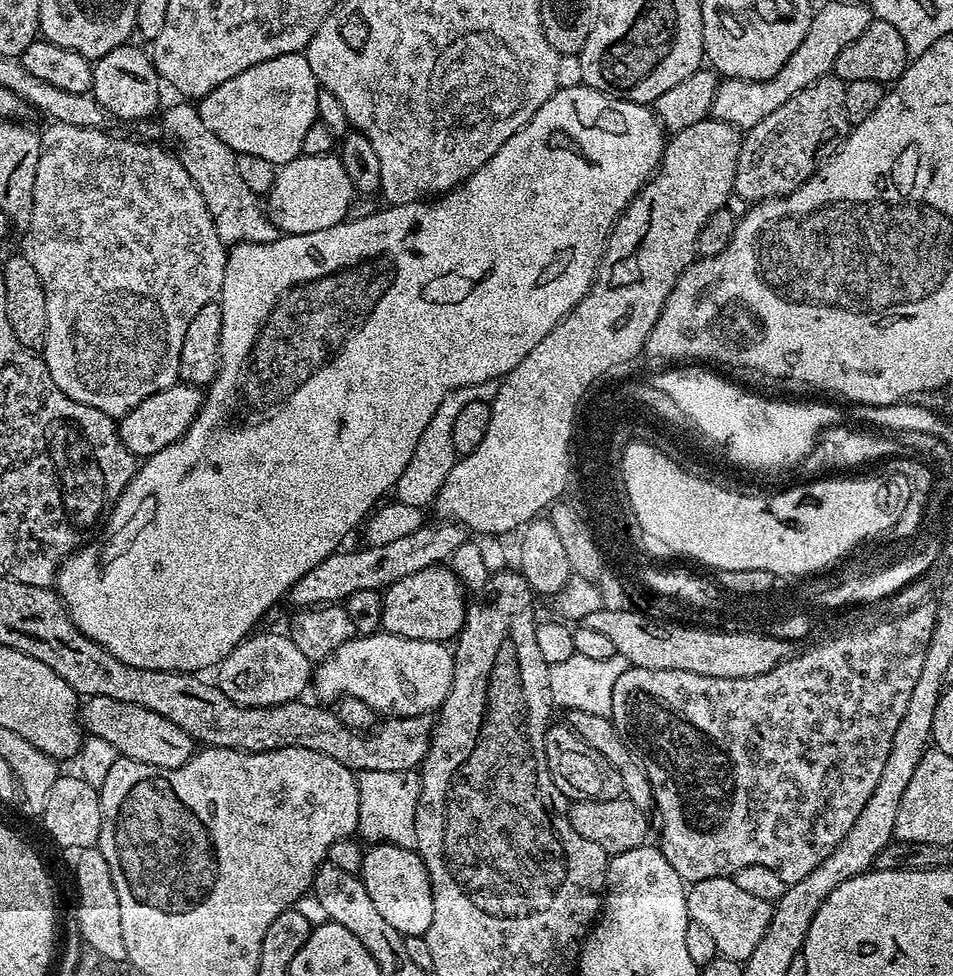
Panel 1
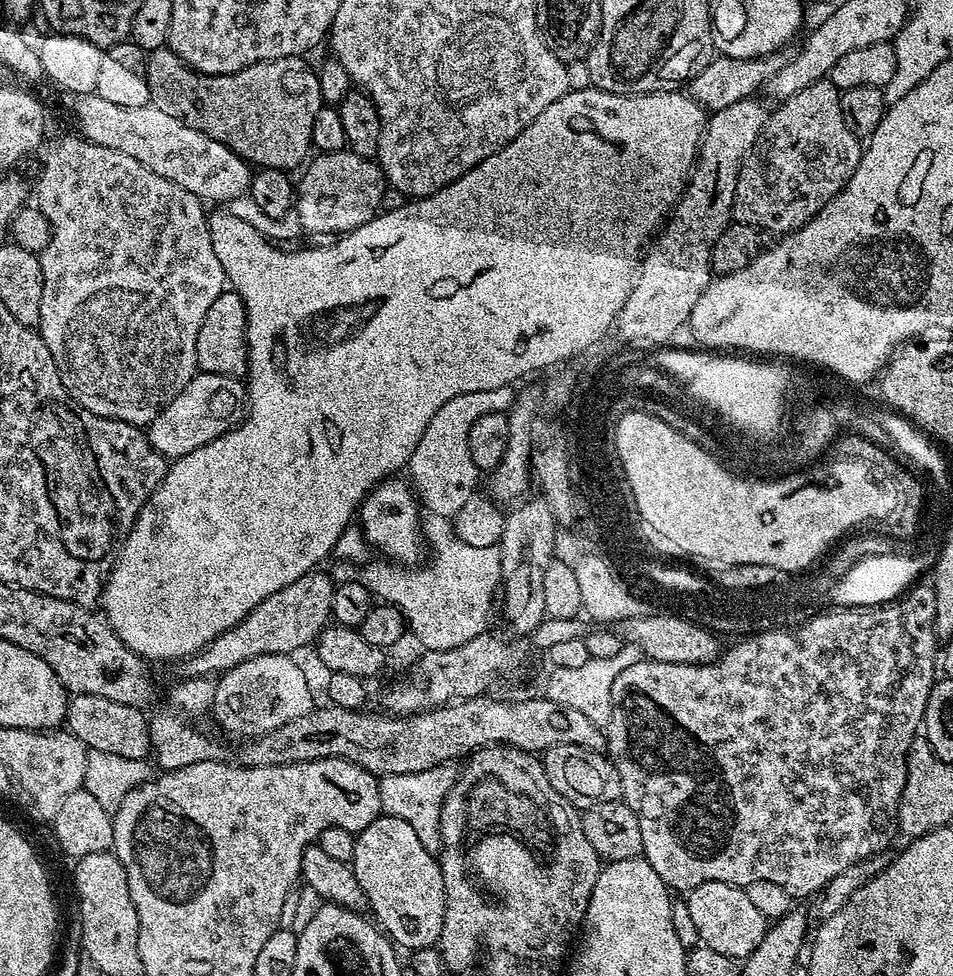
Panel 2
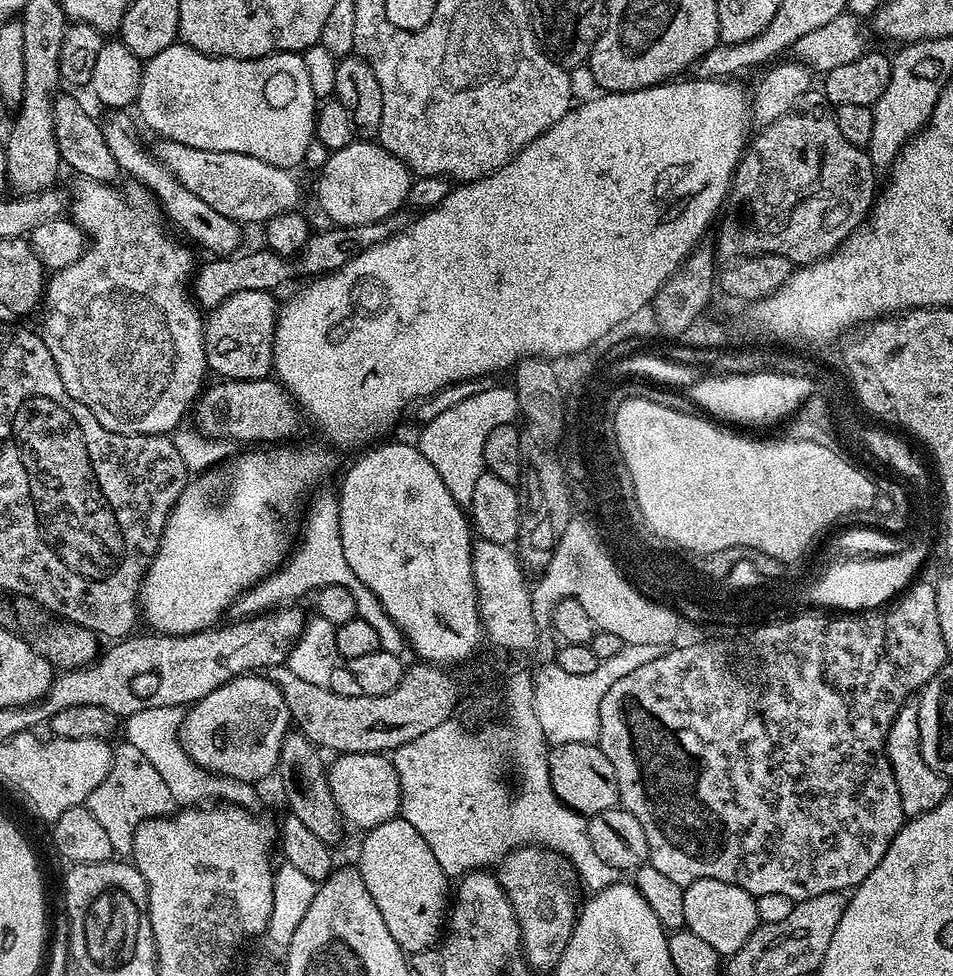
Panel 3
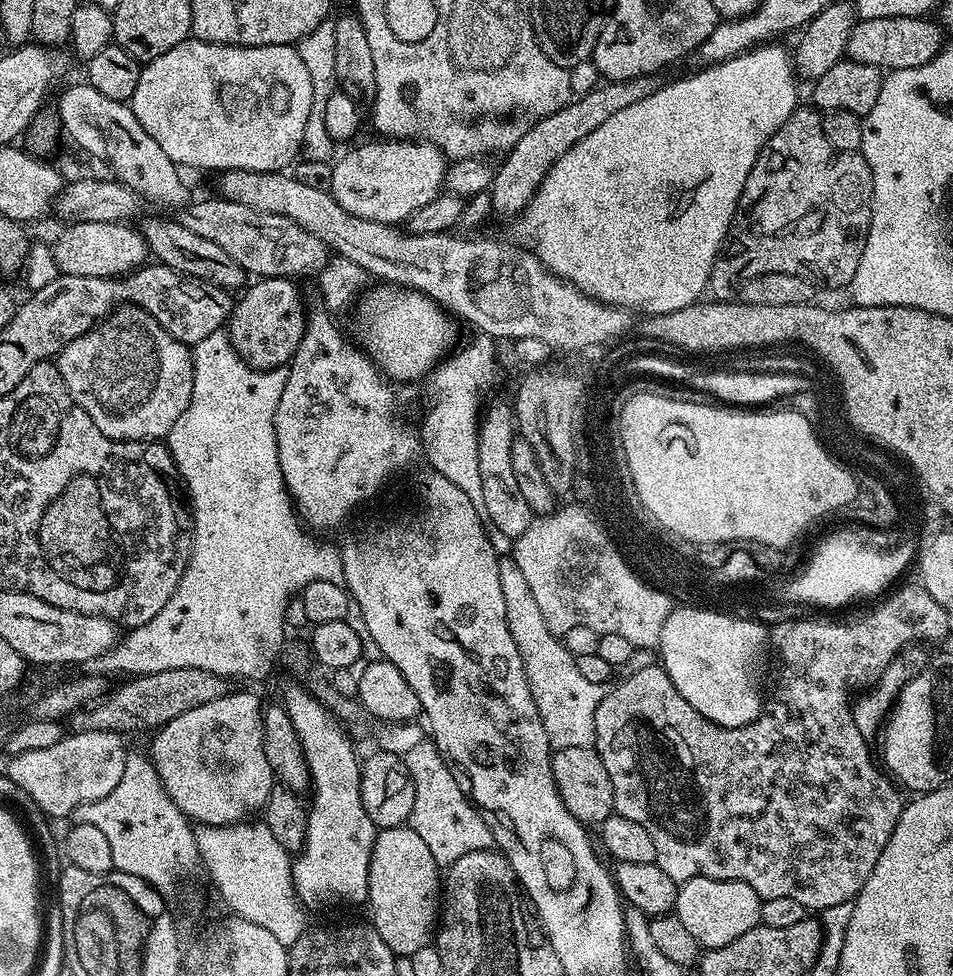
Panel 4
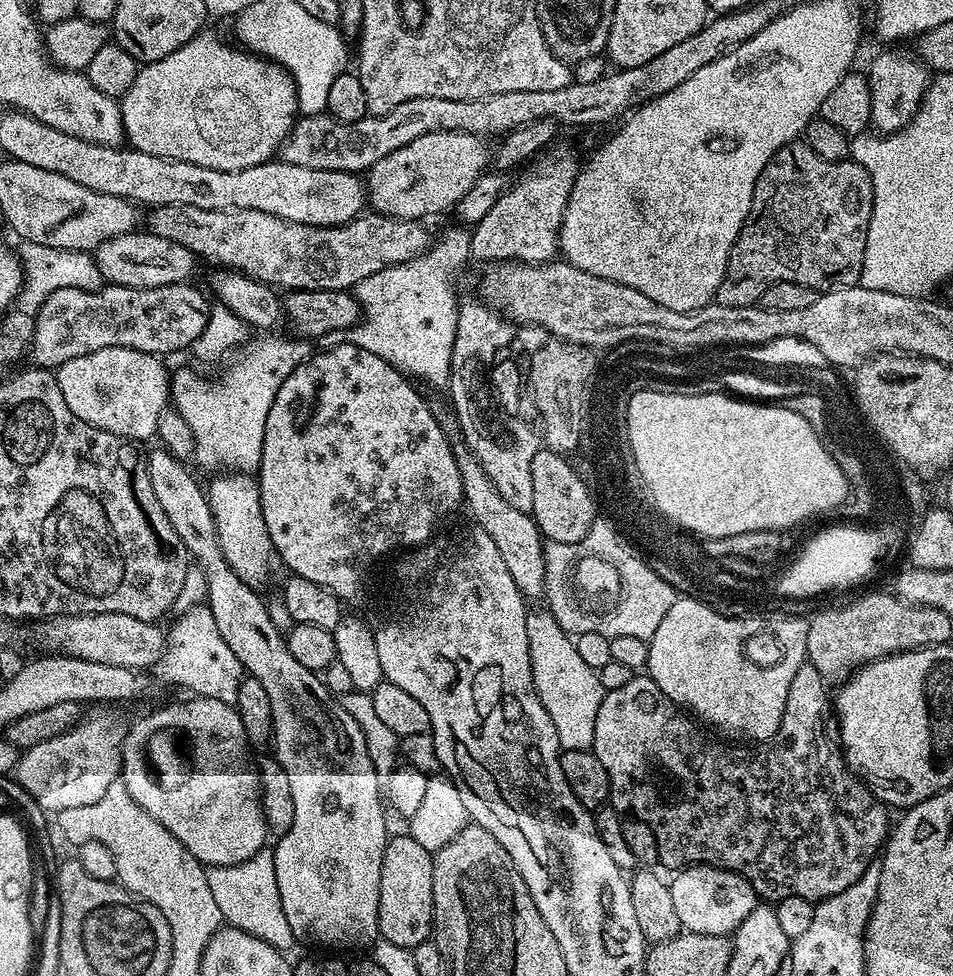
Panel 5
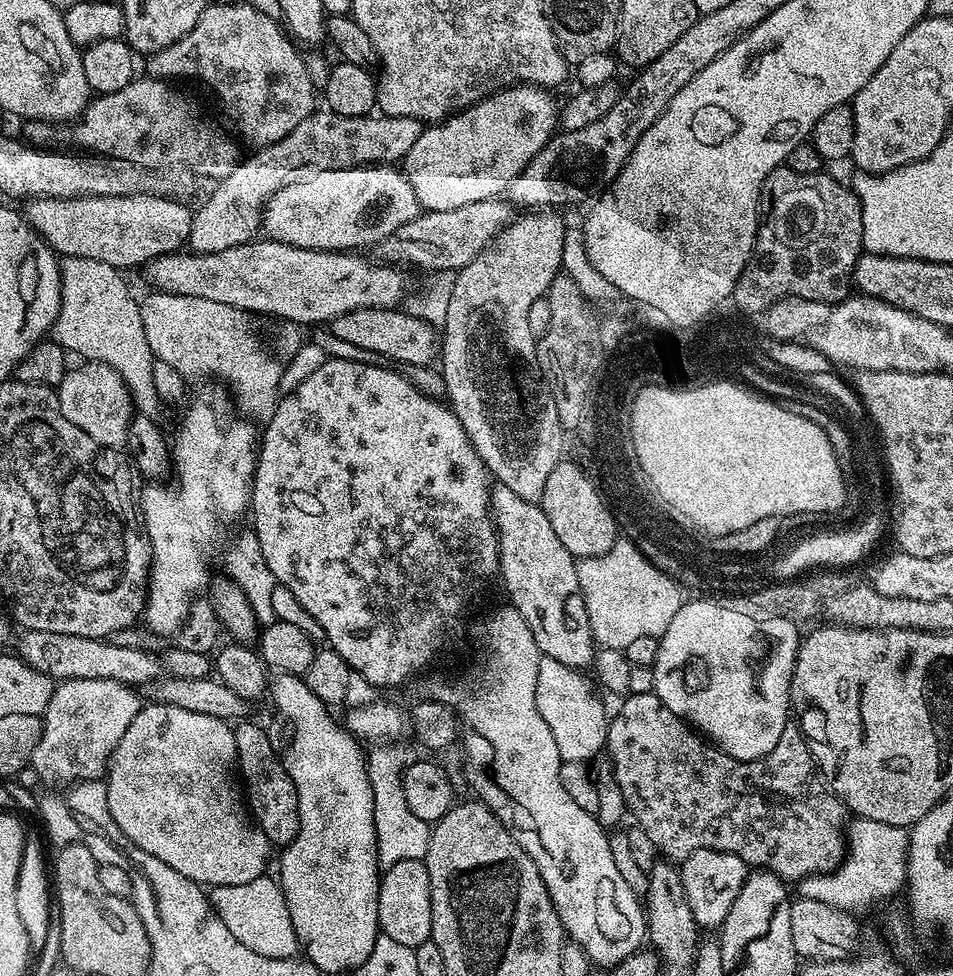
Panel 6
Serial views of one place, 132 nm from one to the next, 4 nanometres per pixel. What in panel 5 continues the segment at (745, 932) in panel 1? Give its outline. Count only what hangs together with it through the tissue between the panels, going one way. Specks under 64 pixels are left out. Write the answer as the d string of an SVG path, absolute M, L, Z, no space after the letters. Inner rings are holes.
M691 864L689 868L679 869L673 876L676 877L671 877L670 894L674 897L678 922L685 932L731 937L758 906L756 891L737 872L709 864Z

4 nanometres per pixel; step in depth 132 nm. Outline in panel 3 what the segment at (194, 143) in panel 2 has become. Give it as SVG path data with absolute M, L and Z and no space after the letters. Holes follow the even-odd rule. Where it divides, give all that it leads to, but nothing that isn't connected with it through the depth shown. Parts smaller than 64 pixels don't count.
M163 138L155 141L154 155L160 159L162 166L170 170L195 196L202 198L209 206L214 206L218 214L226 214L226 218L235 220L241 226L247 224L263 225L270 218L283 212L291 212L300 200L300 184L292 177L293 173L286 168L270 166L270 162L262 162L262 158L250 158L250 154L230 154L218 150L194 150L194 146L182 146L182 142L174 142Z

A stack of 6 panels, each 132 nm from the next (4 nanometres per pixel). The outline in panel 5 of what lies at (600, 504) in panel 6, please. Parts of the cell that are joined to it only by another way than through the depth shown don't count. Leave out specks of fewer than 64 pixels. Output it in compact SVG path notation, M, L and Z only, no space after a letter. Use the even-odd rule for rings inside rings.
M541 446L538 454L534 454L534 462L530 462L530 478L534 485L534 506L530 514L535 517L545 541L569 544L586 538L590 526L598 519L598 507L567 455Z

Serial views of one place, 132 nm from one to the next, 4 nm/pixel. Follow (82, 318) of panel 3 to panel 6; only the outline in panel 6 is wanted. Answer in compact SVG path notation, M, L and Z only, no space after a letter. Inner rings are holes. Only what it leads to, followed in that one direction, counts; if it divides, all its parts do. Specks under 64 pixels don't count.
M84 362L81 368L65 371L62 382L58 385L58 395L62 414L84 430L98 442L101 449L123 449L127 442L127 428L134 415L131 394L126 382L111 366L101 363Z

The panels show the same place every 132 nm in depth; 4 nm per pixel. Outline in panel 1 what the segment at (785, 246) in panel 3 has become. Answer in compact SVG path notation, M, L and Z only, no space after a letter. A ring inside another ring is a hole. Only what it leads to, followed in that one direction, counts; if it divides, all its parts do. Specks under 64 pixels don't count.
M834 74L818 78L810 82L806 90L798 90L790 102L778 106L774 114L762 118L758 126L743 133L734 178L737 197L740 195L747 202L773 200L790 194L811 178L821 159L820 151L827 144L835 145L850 131L845 85L845 81Z

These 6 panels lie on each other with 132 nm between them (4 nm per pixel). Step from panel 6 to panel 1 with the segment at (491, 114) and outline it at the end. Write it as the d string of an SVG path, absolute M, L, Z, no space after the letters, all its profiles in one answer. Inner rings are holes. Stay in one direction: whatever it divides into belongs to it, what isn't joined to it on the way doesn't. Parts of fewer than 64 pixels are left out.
M298 155L289 164L279 165L274 186L266 197L269 219L281 233L314 234L314 230L330 230L348 219L347 210L354 197L351 176L346 172L339 155Z

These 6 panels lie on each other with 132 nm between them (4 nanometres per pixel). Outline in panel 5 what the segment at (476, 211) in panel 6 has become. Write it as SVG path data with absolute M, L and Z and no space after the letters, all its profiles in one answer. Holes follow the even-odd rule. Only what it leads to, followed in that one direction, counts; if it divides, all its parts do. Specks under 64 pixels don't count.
M158 206L149 213L147 231L158 234L158 238L167 238L169 242L178 242L178 246L186 246L186 250L190 250L201 261L213 260L216 266L242 272L280 290L352 290L358 282L362 282L362 278L370 278L370 274L378 274L378 270L386 270L386 266L410 262L430 248L428 232L421 221L399 220L379 214L361 214L349 224L338 226L306 226L298 222L286 222L274 214L262 214L262 210L198 210L198 206Z

